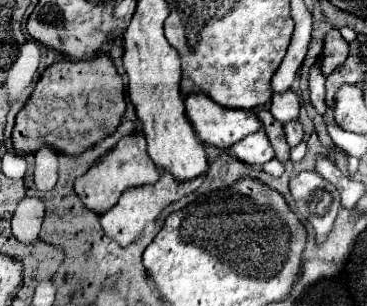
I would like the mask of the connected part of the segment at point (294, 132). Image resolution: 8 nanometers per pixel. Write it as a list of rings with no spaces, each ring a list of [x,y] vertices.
[[[289,121],[285,123],[285,133],[287,133],[287,143],[289,147],[295,147],[303,141],[303,127],[299,121]]]

